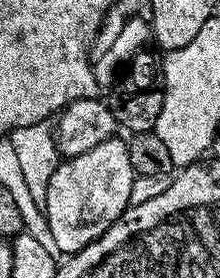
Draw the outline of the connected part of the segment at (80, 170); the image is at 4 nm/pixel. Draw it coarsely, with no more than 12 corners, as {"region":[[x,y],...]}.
{"region":[[118,135],[59,160],[44,212],[59,254],[104,235],[136,174]]}

